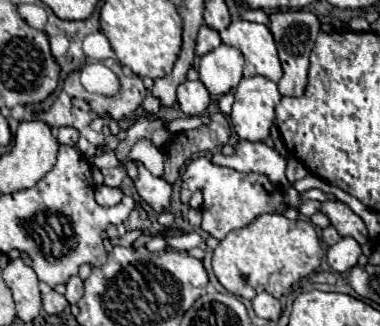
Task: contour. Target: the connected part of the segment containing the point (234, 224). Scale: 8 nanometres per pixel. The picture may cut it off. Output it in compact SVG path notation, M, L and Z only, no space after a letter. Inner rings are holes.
M210 154L192 160L182 174L182 202L188 202L188 198L196 190L200 190L204 196L200 228L210 236L214 236L216 240L222 240L230 230L252 224L262 214L284 214L288 210L284 192L276 184L272 184L268 176L254 174L254 172L246 174L234 168L218 166L212 162Z

